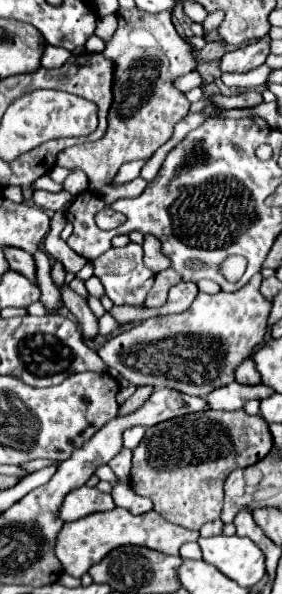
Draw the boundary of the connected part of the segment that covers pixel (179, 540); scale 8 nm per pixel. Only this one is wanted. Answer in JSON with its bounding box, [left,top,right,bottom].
[55,508,199,578]

